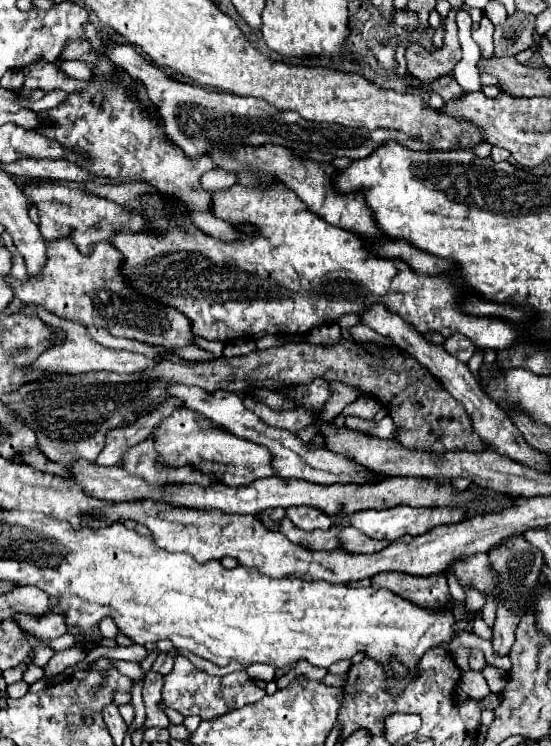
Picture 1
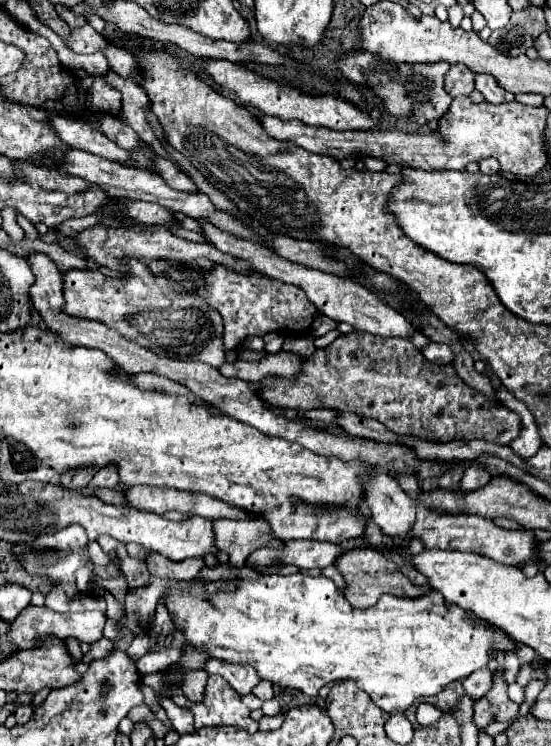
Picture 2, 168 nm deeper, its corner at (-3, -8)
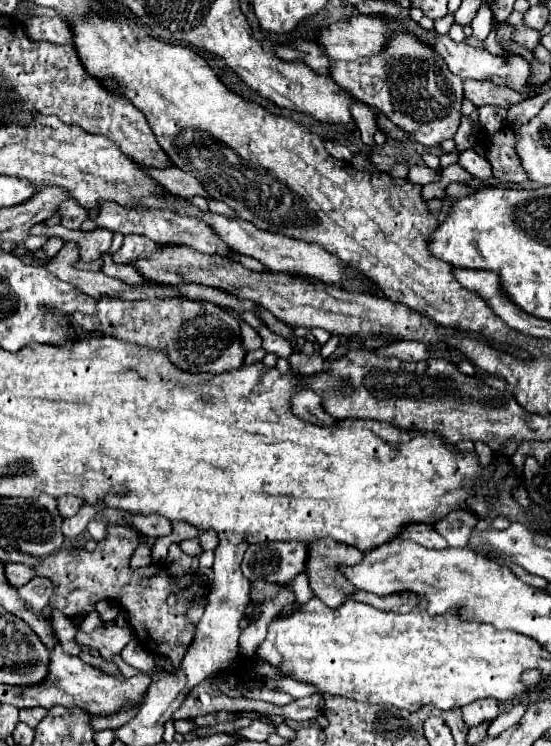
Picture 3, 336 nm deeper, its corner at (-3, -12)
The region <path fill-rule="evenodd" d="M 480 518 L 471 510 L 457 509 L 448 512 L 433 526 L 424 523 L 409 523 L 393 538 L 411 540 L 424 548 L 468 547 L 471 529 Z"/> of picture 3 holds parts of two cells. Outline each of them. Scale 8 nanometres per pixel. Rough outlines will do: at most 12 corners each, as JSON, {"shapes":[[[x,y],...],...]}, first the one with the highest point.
{"shapes":[[[471,510],[448,512],[433,524],[448,547],[468,547],[480,518]],[[409,523],[400,540],[411,540],[424,548],[442,549],[448,542],[424,523]]]}

